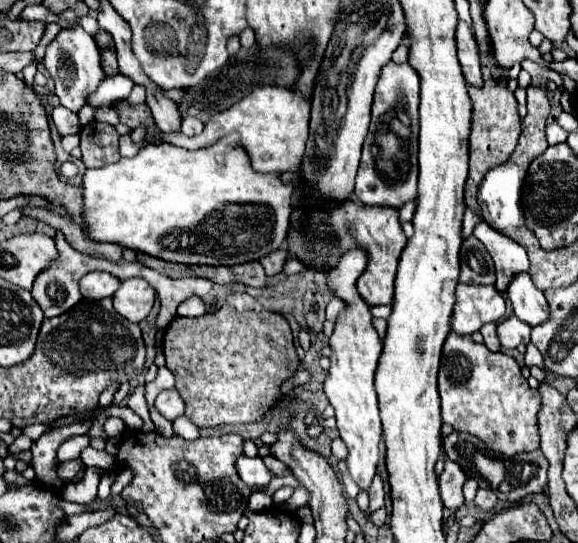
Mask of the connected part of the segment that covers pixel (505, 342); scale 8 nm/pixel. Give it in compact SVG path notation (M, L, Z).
M510 316L498 324L500 344L506 348L516 348L518 344L530 342L530 330L532 330L530 324L520 322L516 316Z

